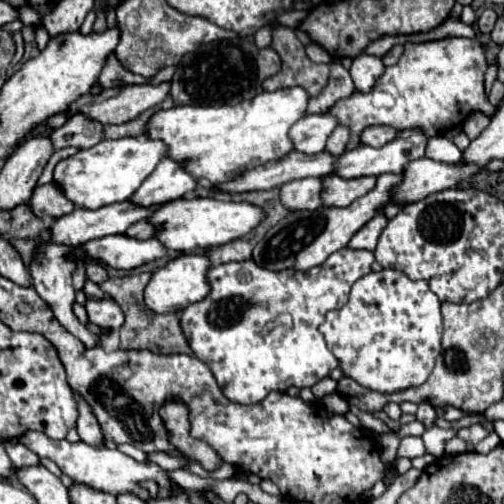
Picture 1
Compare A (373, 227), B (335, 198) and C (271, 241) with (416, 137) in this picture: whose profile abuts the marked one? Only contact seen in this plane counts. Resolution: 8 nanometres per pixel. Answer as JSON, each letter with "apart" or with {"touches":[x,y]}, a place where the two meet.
{"A":"apart","B":{"touches":[352,178]},"C":{"touches":[388,172]}}

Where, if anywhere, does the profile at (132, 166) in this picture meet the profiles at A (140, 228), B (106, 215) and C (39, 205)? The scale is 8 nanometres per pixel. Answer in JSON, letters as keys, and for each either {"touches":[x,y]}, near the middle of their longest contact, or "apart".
{"A":"apart","B":{"touches":[101,206]},"C":{"touches":[63,193]}}

